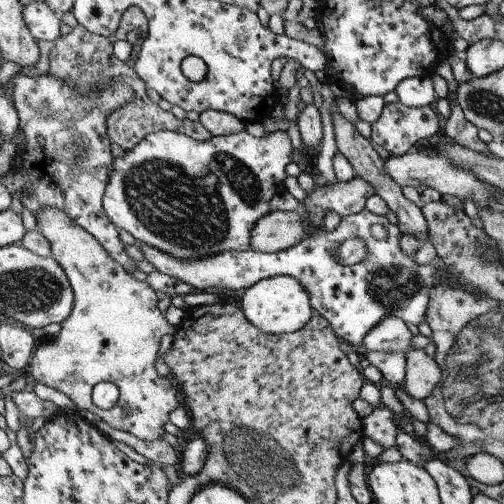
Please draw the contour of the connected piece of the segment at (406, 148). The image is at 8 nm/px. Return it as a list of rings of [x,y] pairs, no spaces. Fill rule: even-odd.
[[[399,101],[394,104],[385,104],[380,118],[372,124],[370,141],[382,146],[390,156],[402,157],[411,150],[419,148],[422,142],[431,141],[439,137],[441,116],[432,110],[431,106],[408,108]]]

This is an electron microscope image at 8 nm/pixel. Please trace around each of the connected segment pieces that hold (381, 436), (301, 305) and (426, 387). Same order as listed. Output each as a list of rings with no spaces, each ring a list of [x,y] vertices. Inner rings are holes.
[[[380,403],[373,412],[361,420],[363,437],[372,438],[376,444],[382,446],[382,450],[388,450],[397,446],[396,436],[399,428],[396,426],[394,414],[386,410],[386,406]]]
[[[274,276],[274,278],[260,280],[246,289],[240,303],[246,320],[260,332],[270,335],[294,333],[304,328],[314,313],[310,306],[307,288],[302,288],[302,284],[292,276]]]
[[[412,349],[405,354],[406,374],[404,390],[424,403],[434,388],[441,382],[442,370],[434,358],[426,354],[425,350]]]

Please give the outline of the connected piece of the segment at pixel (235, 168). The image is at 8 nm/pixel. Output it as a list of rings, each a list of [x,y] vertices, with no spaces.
[[[242,130],[232,135],[218,135],[211,137],[210,140],[193,140],[184,136],[180,132],[156,131],[148,134],[143,140],[140,140],[132,150],[126,150],[122,158],[114,157],[114,168],[110,172],[110,180],[106,184],[105,194],[103,195],[103,208],[106,215],[114,226],[126,230],[132,236],[150,248],[156,248],[158,252],[166,252],[166,256],[174,256],[174,260],[198,260],[198,258],[208,258],[208,256],[218,256],[222,252],[246,252],[252,248],[252,231],[254,224],[266,214],[270,214],[270,200],[279,192],[285,190],[284,180],[288,178],[286,166],[292,163],[294,148],[292,147],[290,136],[287,132],[272,132],[270,136],[258,137],[251,136],[250,132]]]

